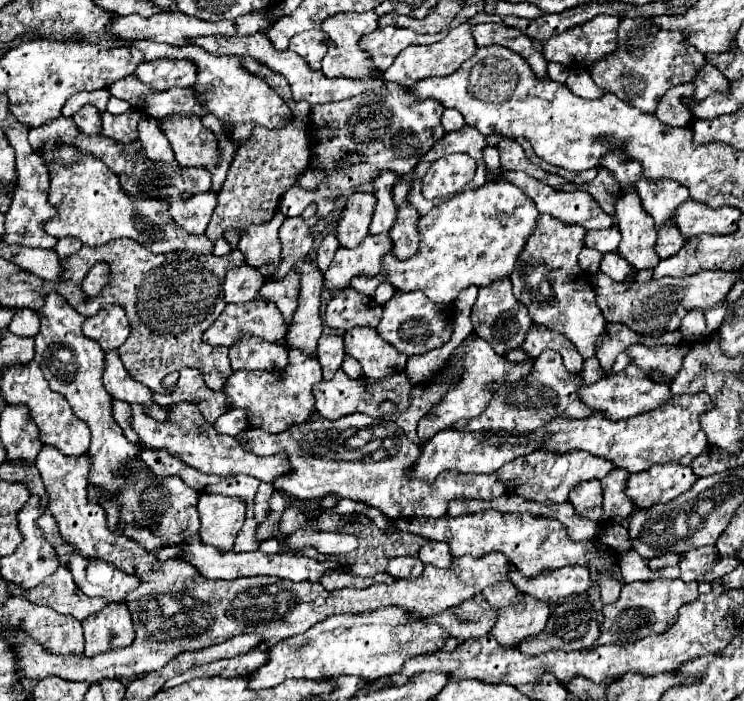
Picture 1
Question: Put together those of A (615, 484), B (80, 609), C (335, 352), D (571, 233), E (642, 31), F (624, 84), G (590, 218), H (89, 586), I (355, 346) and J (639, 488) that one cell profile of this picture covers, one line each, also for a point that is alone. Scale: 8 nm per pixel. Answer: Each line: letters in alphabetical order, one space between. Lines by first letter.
A
B
C
D
E F
G
H
I
J

